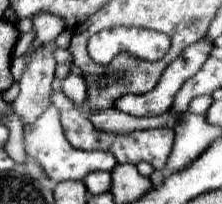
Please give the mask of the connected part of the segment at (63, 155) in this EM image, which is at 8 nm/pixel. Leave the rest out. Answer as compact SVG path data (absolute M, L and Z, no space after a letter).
M54 108L51 111L45 111L37 121L33 121L25 129L25 137L23 137L25 151L41 163L41 167L49 179L56 182L65 181L65 179L83 179L91 171L111 171L115 167L115 157L111 157L111 153L107 153L107 151L101 151L101 149L83 151L83 149L75 149L73 145L69 145L57 114L58 111Z

